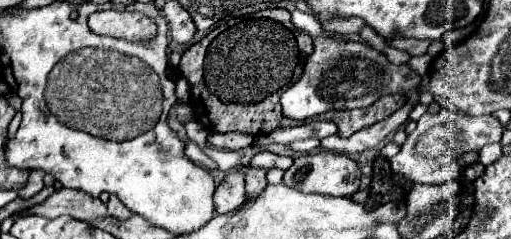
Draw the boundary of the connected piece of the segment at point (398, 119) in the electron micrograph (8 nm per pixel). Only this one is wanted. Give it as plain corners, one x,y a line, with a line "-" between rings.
405,104
401,110
393,112
389,118
385,118
373,126
367,126
349,138
341,138
337,134
323,138
321,148
329,150
329,152
339,152
339,154
357,154
357,152
363,152
367,148
373,148
379,142
383,142
389,134
393,134
399,126
403,126
409,112
411,112
411,106

